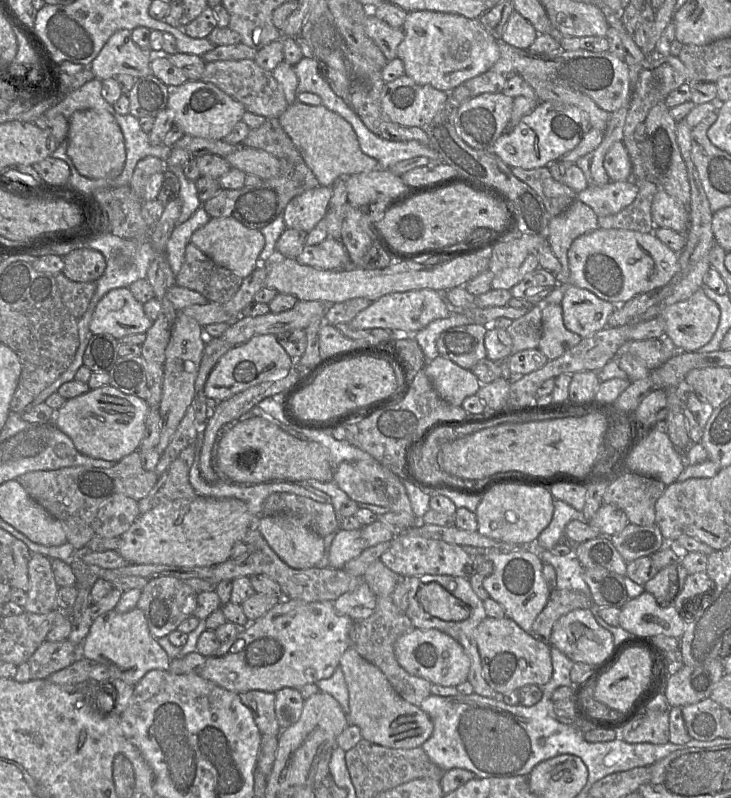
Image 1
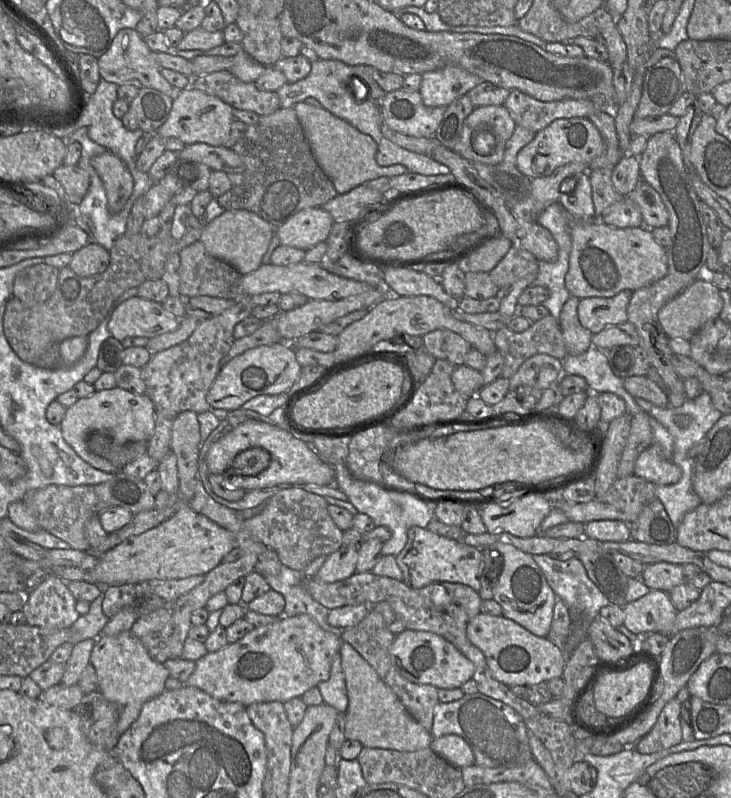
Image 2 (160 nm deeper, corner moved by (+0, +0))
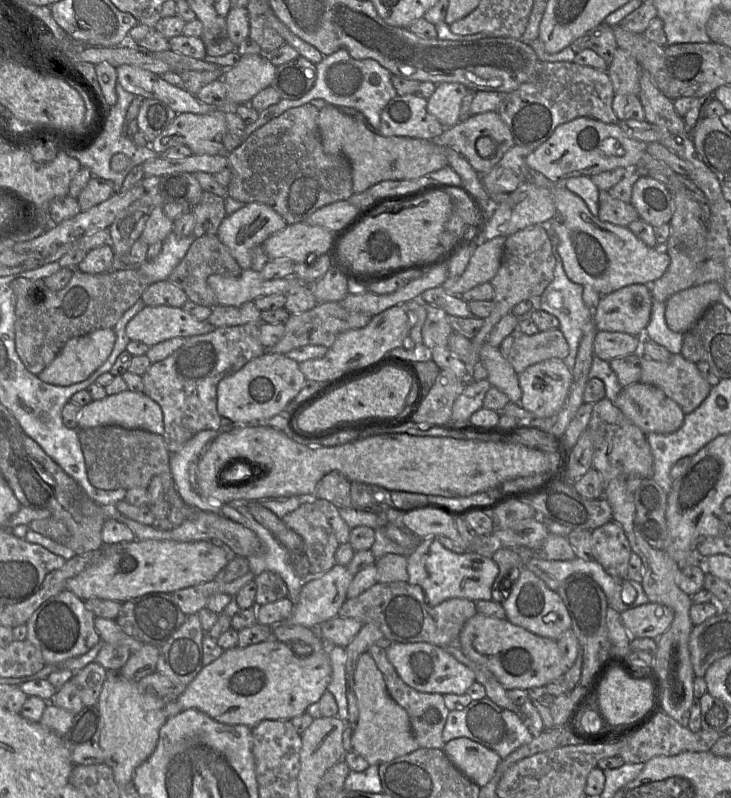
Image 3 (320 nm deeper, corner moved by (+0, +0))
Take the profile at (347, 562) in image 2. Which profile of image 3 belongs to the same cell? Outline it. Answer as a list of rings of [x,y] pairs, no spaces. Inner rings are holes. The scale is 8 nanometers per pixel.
[[[335,564],[323,575],[305,582],[290,616],[279,624],[312,629],[338,616],[353,577],[347,567]]]

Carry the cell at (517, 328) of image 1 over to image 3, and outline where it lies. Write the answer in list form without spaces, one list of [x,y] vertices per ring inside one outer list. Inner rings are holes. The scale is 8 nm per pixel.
[[[516,328],[504,338],[499,349],[518,375],[531,365],[552,358],[564,360],[569,354],[569,345],[559,328],[539,331],[534,335],[527,335]]]

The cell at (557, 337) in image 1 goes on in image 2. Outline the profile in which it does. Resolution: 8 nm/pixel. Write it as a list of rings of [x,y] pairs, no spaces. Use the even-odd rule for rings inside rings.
[[[575,296],[565,302],[559,318],[559,326],[563,335],[568,355],[581,355],[592,346],[592,333],[583,327],[578,318],[580,299]]]

